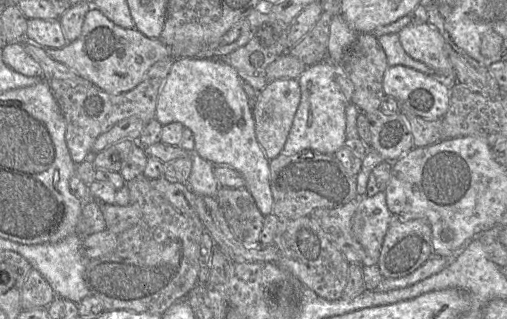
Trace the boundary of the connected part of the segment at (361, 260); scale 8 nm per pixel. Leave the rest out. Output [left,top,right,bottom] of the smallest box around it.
[309,198,367,265]

